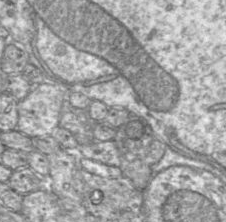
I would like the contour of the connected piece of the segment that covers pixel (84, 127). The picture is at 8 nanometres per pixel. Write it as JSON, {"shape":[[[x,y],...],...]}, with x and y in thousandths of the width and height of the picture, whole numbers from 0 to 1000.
{"shape":[[[292,446],[270,486],[261,568],[310,590],[354,653],[394,653],[420,640],[416,545],[385,491],[323,482]]]}

